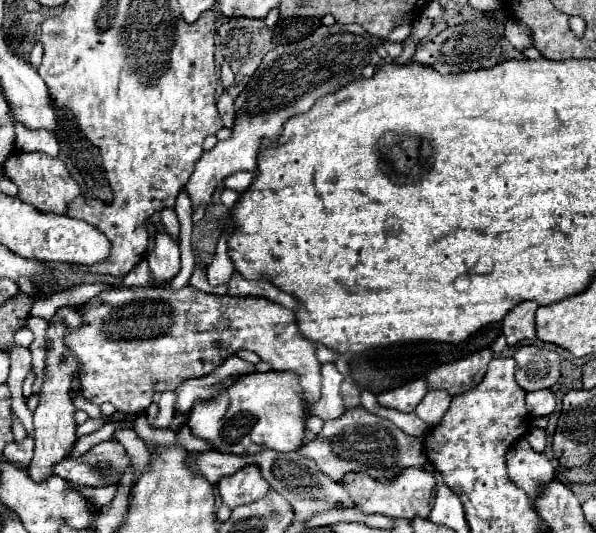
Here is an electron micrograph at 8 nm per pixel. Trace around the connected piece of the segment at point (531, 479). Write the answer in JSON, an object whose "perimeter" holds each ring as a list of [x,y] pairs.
{"perimeter":[[[526,438],[516,440],[506,454],[506,466],[510,480],[520,486],[530,498],[534,498],[540,486],[554,480],[554,464],[546,454],[536,452]]]}

